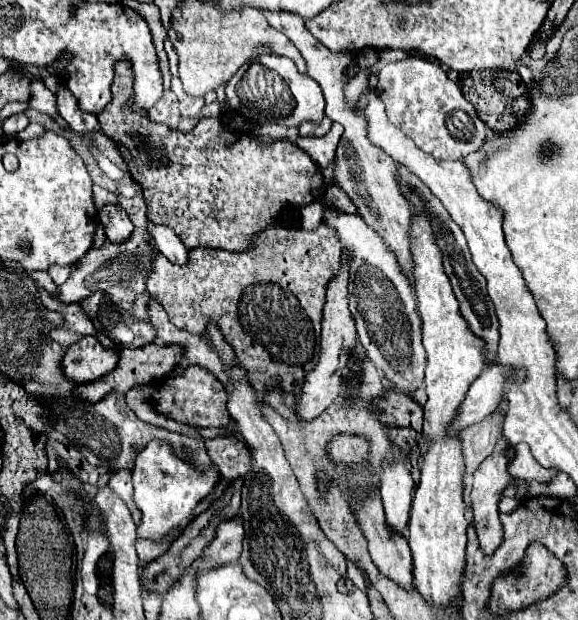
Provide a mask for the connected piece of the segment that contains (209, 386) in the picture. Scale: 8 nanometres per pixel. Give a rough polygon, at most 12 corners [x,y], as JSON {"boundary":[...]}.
{"boundary":[[209,371],[141,387],[163,415],[191,427],[225,427],[227,391]]}

